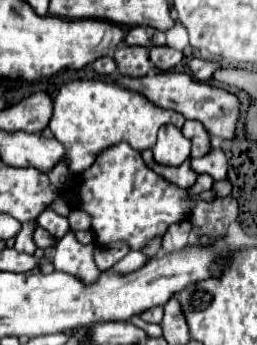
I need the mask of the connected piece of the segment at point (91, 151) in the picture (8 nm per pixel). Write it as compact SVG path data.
M75 80L61 86L59 94L55 96L55 110L49 128L53 136L65 146L63 162L69 166L69 172L79 174L91 166L91 160L95 160L101 150L125 140L135 150L143 152L155 146L157 130L163 124L175 124L181 128L183 122L183 114L159 108L137 92L113 86L113 82Z

